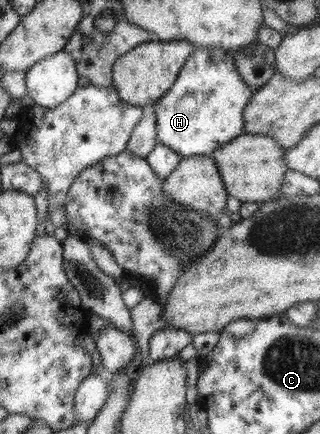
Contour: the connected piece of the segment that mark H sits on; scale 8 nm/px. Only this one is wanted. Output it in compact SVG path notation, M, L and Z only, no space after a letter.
M221 47L197 48L182 66L174 86L154 105L157 141L182 158L210 156L244 131L243 109L254 94L238 71L232 52Z

